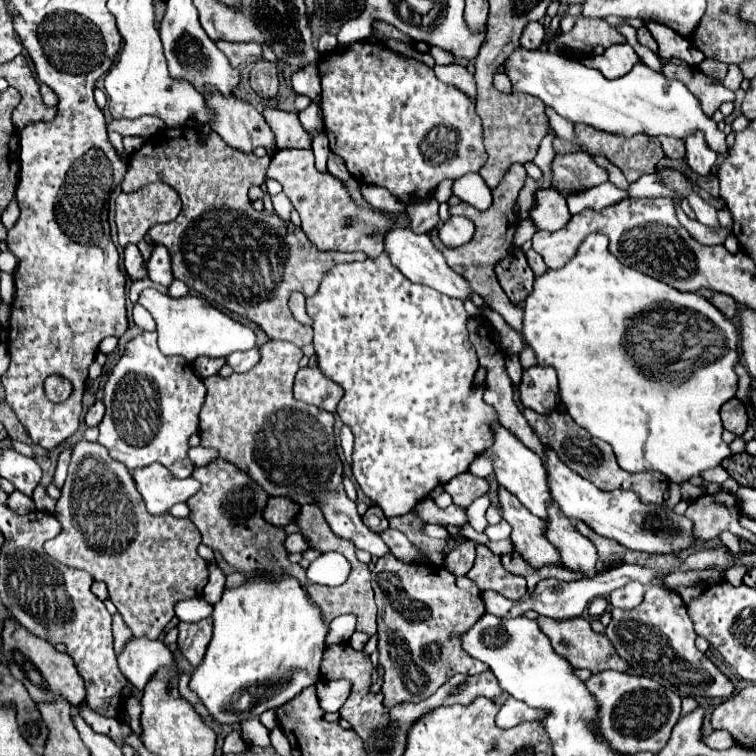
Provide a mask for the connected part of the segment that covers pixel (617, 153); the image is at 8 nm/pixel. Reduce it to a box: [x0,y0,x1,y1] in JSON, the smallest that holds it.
[553,124,665,184]

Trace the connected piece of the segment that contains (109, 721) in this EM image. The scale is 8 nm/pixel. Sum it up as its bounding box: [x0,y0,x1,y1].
[79,704,131,744]

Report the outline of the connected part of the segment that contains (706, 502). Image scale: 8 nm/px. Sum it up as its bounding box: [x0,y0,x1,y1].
[685,490,745,540]

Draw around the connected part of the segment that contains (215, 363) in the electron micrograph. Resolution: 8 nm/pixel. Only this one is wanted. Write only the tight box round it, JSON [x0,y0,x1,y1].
[193,357,225,379]

